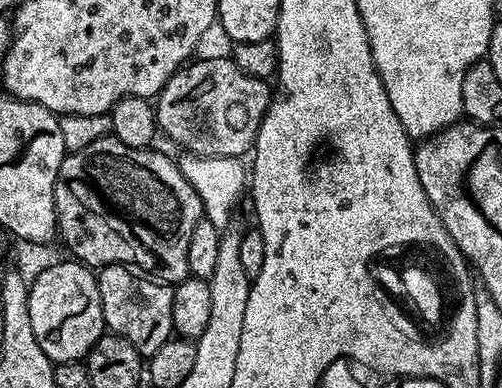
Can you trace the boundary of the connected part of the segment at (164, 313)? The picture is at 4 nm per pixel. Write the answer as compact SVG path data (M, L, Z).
M123 264L99 268L96 276L107 330L128 339L128 343L132 343L132 347L136 347L136 351L141 353L143 358L149 359L153 353L160 351L160 347L164 347L164 343L169 341L174 333L173 288L149 276L139 275L133 268Z

